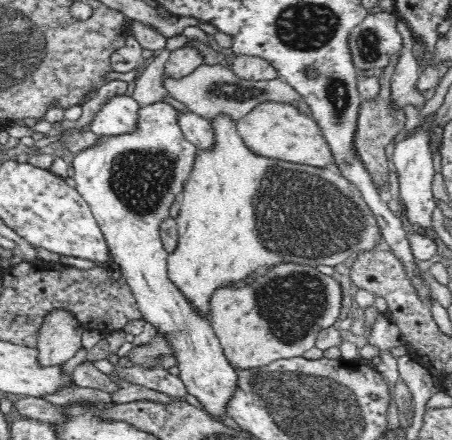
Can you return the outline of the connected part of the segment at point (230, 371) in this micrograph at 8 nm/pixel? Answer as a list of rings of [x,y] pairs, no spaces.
[[[155,102],[139,107],[135,125],[136,129],[132,133],[99,136],[96,145],[74,154],[72,167],[75,171],[75,188],[88,203],[107,242],[115,268],[127,281],[135,296],[141,318],[151,323],[156,333],[169,342],[171,355],[176,359],[179,376],[186,385],[186,391],[201,401],[207,413],[221,421],[221,415],[225,415],[225,403],[237,389],[235,367],[226,358],[212,328],[210,317],[199,313],[177,285],[173,284],[173,280],[169,279],[168,253],[160,236],[160,225],[169,217],[171,206],[178,200],[186,180],[193,171],[198,148],[184,137],[177,123],[177,110],[167,103]]]

